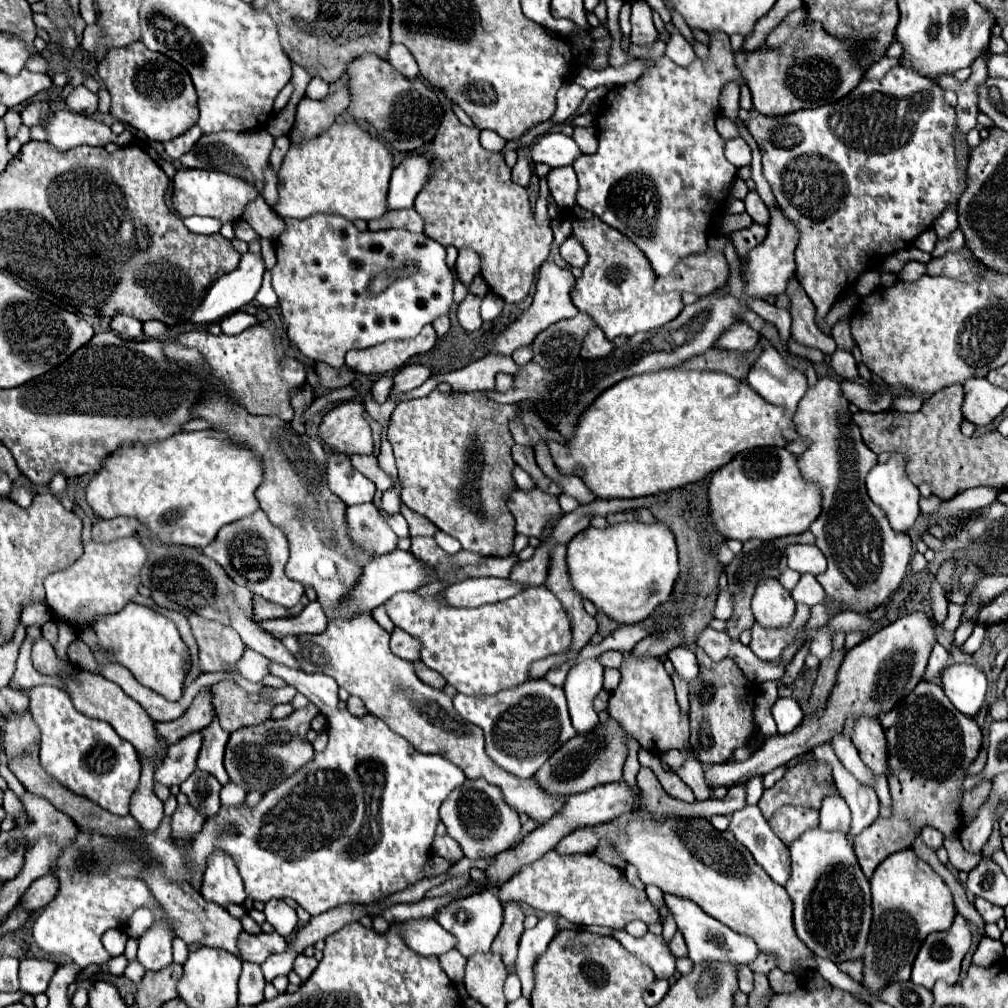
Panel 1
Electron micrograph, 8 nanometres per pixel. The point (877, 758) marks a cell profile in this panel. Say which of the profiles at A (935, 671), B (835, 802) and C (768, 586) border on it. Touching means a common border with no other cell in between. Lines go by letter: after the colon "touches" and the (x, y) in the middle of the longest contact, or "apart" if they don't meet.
A: apart
B: apart
C: apart

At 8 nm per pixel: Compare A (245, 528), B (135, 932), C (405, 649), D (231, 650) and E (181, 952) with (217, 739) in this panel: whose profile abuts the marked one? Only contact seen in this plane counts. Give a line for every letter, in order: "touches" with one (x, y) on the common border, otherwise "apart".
A: apart
B: apart
C: apart
D: apart
E: apart

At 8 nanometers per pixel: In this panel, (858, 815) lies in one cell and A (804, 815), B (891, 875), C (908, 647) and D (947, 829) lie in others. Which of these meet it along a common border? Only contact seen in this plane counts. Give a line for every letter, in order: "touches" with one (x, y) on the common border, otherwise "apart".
A: apart
B: apart
C: touches (820, 744)
D: touches (866, 828)

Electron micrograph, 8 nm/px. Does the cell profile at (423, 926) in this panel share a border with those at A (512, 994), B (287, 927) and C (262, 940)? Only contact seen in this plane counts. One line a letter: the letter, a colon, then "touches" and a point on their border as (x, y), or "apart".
A: apart
B: apart
C: apart

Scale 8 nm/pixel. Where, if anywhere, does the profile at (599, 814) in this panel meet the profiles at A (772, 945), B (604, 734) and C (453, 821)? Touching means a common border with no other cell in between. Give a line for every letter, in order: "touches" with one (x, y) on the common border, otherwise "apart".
A: touches (602, 822)
B: touches (594, 787)
C: touches (504, 850)

